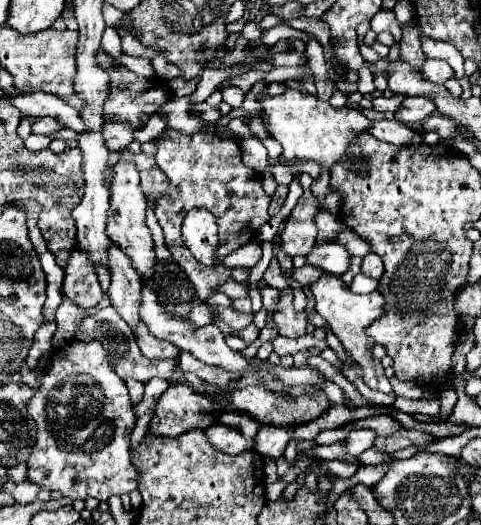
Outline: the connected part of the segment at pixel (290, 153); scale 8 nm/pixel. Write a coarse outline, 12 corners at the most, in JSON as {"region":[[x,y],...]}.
{"region":[[286,87],[260,115],[286,161],[328,169],[370,121]]}

